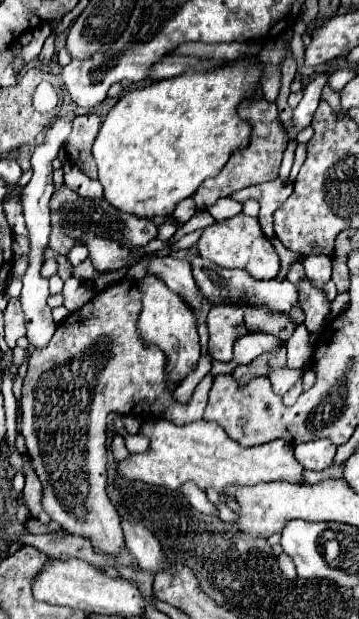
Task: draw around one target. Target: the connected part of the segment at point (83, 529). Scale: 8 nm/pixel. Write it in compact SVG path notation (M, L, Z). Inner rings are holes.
M120 279L108 285L104 291L96 293L84 307L70 313L66 321L62 321L50 339L50 343L42 349L34 349L28 357L28 371L22 385L22 435L26 439L26 447L32 459L32 467L42 483L42 507L68 533L90 539L96 553L110 555L118 565L140 571L138 561L130 553L124 541L120 517L112 507L106 495L106 455L104 455L104 421L108 413L120 411L124 415L138 415L140 419L150 417L166 417L176 425L188 425L192 421L202 419L208 391L212 387L211 373L206 375L188 405L174 403L173 392L176 385L166 387L166 356L156 347L144 347L136 321L142 309L142 291L134 279Z

